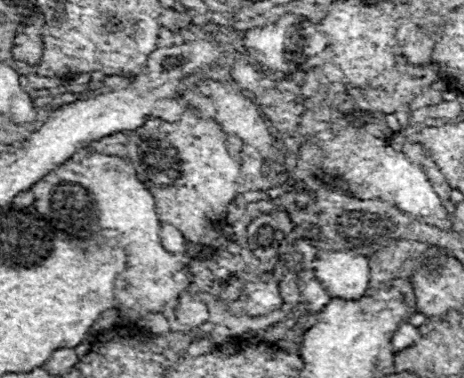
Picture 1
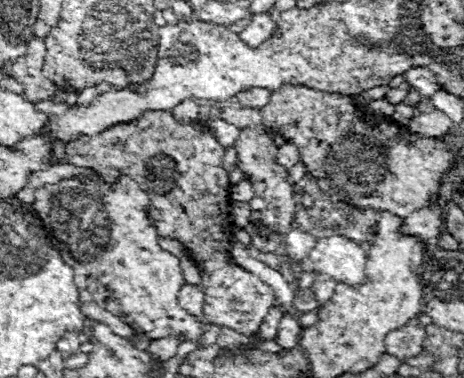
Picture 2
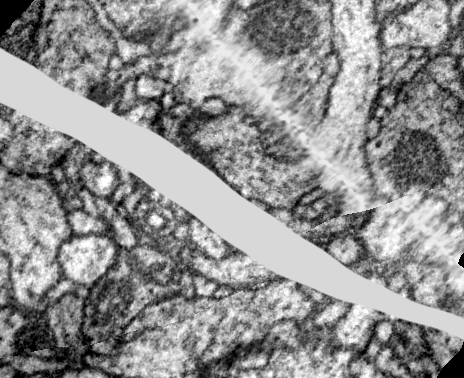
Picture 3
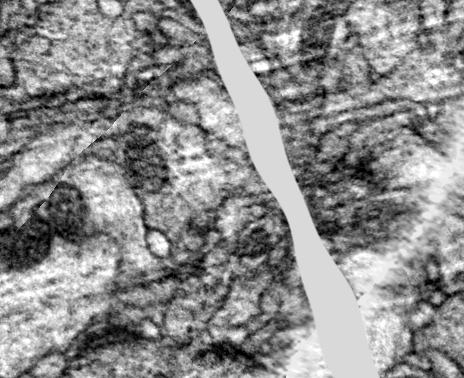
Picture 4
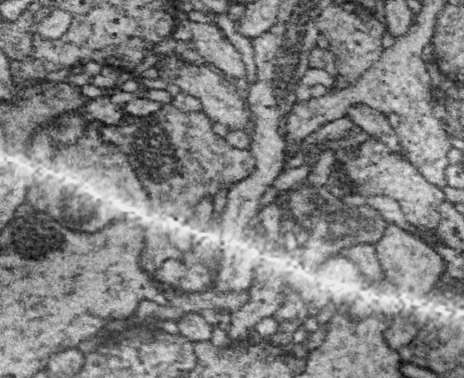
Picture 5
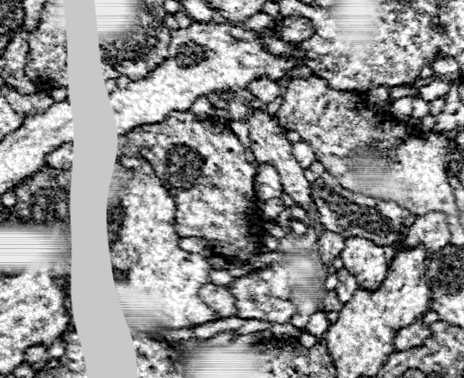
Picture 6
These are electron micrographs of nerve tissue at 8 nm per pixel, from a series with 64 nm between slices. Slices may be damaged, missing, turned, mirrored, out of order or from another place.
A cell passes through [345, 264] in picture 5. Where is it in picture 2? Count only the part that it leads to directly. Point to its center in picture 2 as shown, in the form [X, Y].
[343, 259]

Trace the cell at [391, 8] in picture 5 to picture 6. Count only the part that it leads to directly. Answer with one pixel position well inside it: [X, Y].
[446, 68]

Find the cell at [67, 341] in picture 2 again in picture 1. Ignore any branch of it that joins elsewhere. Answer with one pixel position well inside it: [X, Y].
[63, 360]

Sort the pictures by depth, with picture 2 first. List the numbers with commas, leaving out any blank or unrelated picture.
2, 6, 3, 1, 4, 5

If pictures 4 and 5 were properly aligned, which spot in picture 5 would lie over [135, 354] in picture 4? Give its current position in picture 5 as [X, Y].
[153, 351]

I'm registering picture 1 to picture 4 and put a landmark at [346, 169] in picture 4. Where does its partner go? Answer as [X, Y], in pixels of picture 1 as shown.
[325, 178]

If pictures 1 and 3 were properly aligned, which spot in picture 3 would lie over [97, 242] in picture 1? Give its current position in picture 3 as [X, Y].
[243, 33]

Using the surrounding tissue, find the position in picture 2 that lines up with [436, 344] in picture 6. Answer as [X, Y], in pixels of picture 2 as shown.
[432, 345]

